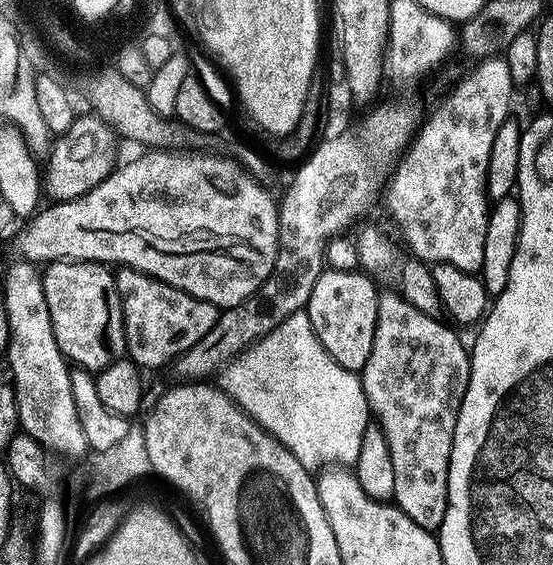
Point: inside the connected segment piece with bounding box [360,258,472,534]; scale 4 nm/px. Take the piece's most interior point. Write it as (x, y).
(418, 372)

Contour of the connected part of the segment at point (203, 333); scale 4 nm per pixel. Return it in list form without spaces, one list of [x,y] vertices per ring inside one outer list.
[[[123,267],[115,273],[114,279],[124,314],[123,347],[128,348],[127,359],[141,370],[164,368],[168,363],[179,361],[220,325],[221,309],[180,288]]]

